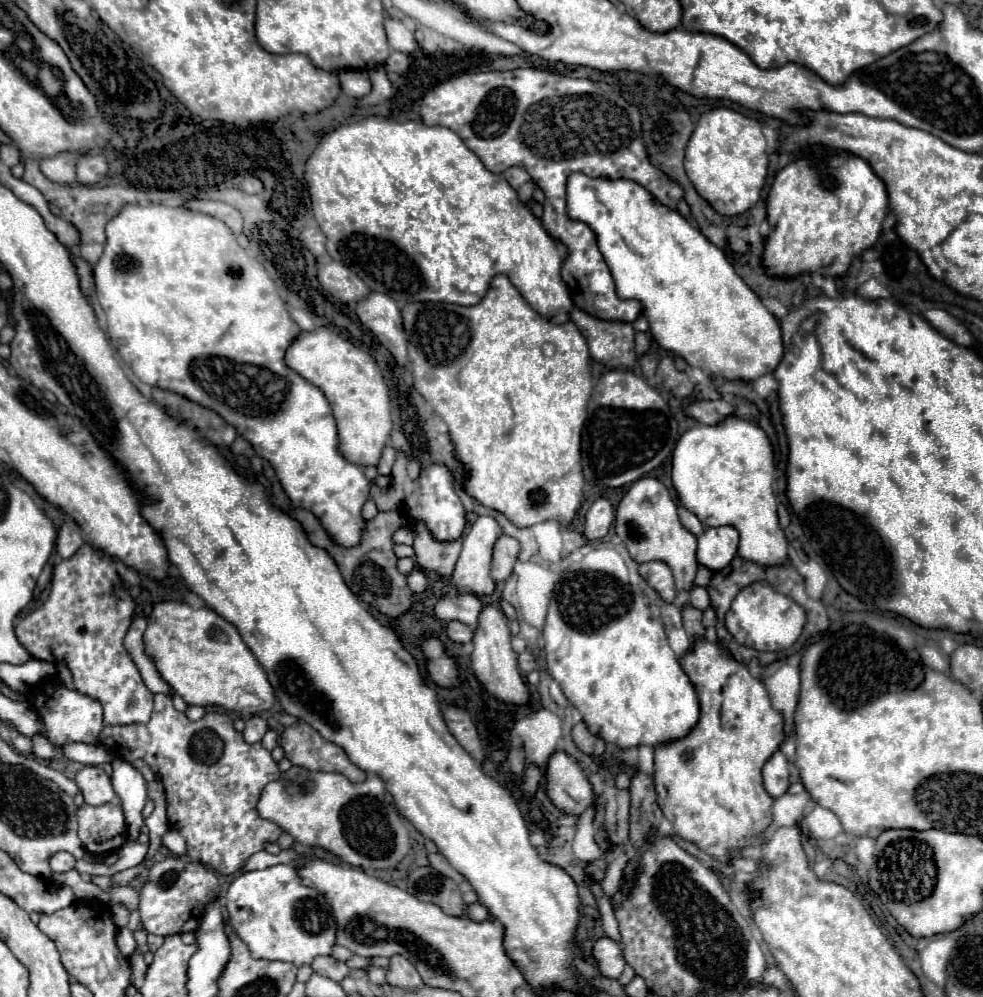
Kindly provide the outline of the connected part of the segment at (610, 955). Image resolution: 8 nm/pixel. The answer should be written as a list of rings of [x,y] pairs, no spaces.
[[[599,938],[593,944],[593,958],[599,966],[599,972],[607,978],[619,978],[625,966],[621,946],[615,940],[609,938]]]

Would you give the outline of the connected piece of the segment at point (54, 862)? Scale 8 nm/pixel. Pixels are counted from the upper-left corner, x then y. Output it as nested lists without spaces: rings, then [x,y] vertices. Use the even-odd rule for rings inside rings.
[[[57,852],[57,854],[51,856],[49,864],[51,864],[53,872],[65,872],[65,870],[75,866],[75,858],[69,852]]]

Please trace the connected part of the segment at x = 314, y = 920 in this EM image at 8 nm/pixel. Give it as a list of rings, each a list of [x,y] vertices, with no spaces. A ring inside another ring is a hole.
[[[277,864],[265,870],[243,872],[227,890],[227,914],[253,958],[285,960],[295,966],[309,964],[319,954],[331,954],[335,944],[335,918],[331,906],[315,888],[301,884],[293,866]]]

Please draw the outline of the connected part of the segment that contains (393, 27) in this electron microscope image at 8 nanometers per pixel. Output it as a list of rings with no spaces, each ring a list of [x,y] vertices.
[[[387,18],[385,20],[385,32],[387,32],[387,40],[389,40],[391,50],[411,54],[417,48],[417,40],[415,40],[413,32],[401,20]]]

